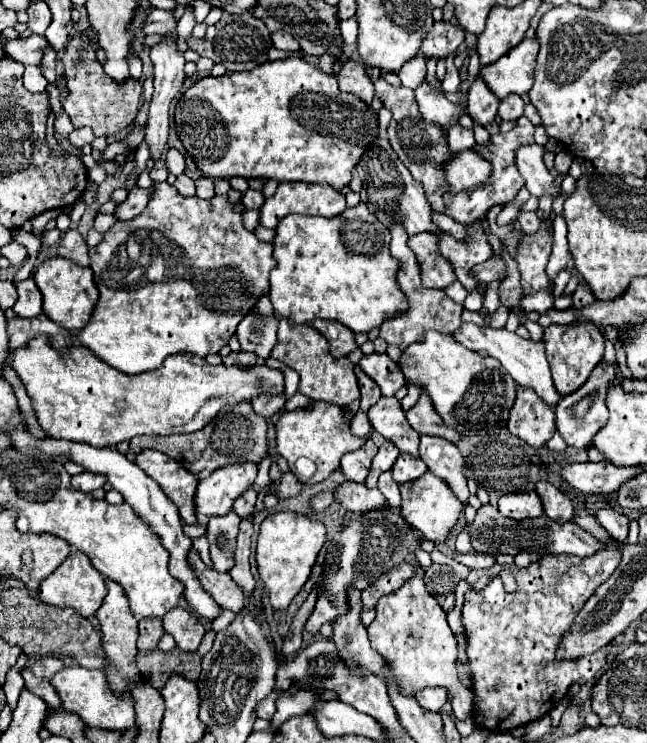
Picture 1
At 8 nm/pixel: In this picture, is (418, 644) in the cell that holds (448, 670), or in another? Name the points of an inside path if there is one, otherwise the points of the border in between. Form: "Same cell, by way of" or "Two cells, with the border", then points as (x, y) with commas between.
Same cell, by way of (433, 656)

